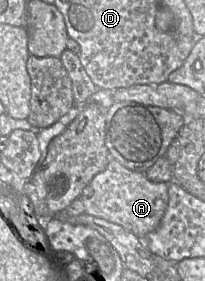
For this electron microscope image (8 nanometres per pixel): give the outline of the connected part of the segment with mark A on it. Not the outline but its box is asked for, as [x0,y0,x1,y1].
[80,159,168,237]

